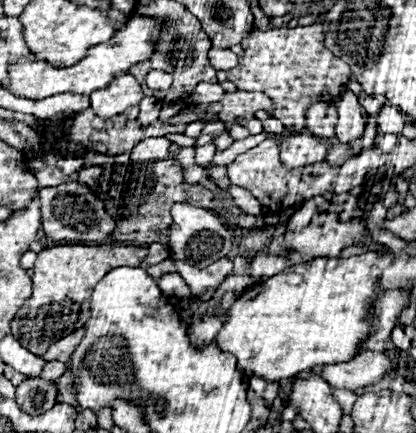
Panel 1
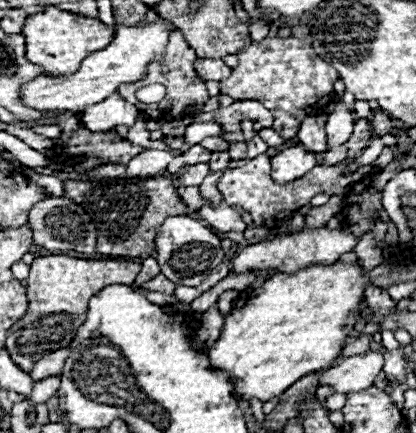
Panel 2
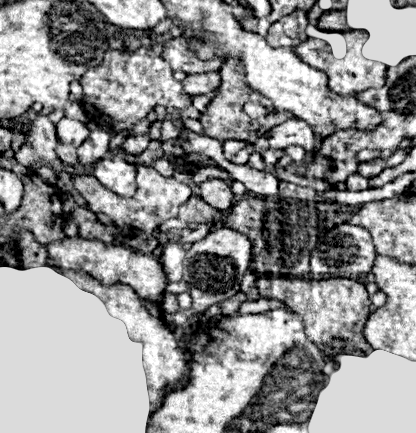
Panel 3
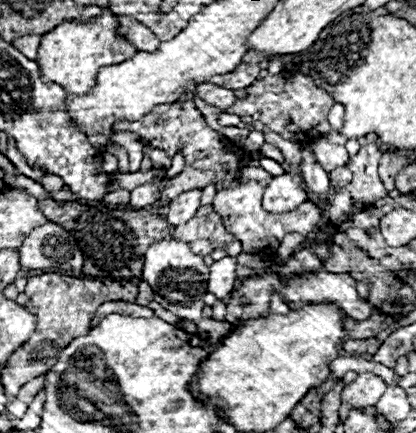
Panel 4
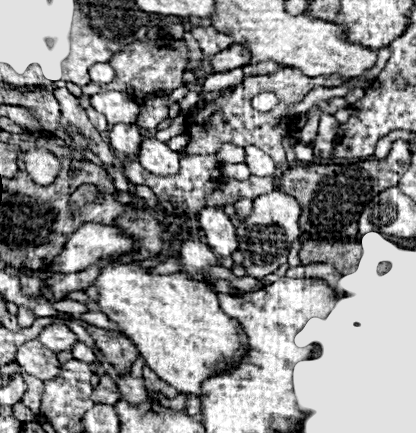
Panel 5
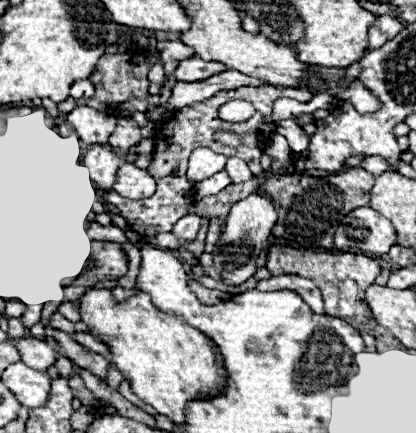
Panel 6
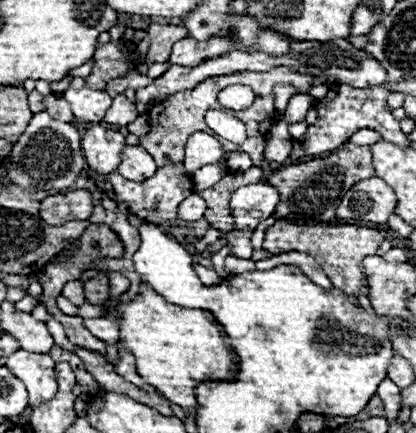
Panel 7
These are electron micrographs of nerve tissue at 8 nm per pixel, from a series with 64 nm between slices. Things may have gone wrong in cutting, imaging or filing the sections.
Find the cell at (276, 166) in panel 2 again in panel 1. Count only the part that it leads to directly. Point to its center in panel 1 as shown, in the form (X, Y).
(299, 150)

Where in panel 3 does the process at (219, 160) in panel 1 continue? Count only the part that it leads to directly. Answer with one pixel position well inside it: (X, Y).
(195, 211)

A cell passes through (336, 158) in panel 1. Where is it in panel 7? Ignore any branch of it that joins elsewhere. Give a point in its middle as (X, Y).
(55, 105)

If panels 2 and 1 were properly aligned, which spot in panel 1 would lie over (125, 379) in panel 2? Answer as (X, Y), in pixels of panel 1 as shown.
(127, 365)

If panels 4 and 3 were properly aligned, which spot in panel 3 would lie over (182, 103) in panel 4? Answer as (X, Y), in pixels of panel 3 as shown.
(232, 93)

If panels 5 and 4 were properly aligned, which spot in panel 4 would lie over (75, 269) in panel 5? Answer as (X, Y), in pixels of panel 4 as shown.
(355, 317)

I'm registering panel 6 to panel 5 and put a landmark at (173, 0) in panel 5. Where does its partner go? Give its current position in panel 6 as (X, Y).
(141, 10)

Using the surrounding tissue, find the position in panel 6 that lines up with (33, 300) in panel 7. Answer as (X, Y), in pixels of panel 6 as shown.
(31, 315)

